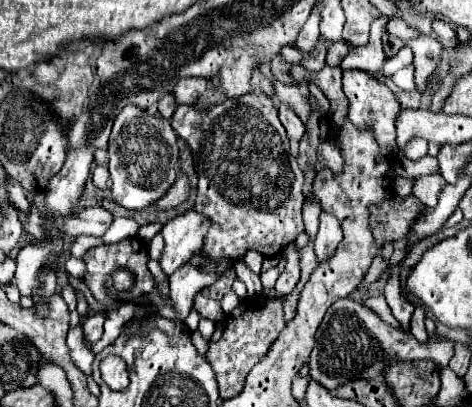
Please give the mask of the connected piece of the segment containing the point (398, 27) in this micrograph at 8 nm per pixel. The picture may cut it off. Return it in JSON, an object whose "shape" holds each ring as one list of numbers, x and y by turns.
{"shape":[[393,17,389,20,387,24,387,32,393,34,393,36,399,36,399,38,403,38,403,40,411,40,411,38,419,36,417,30,409,28,404,21,397,17]]}

